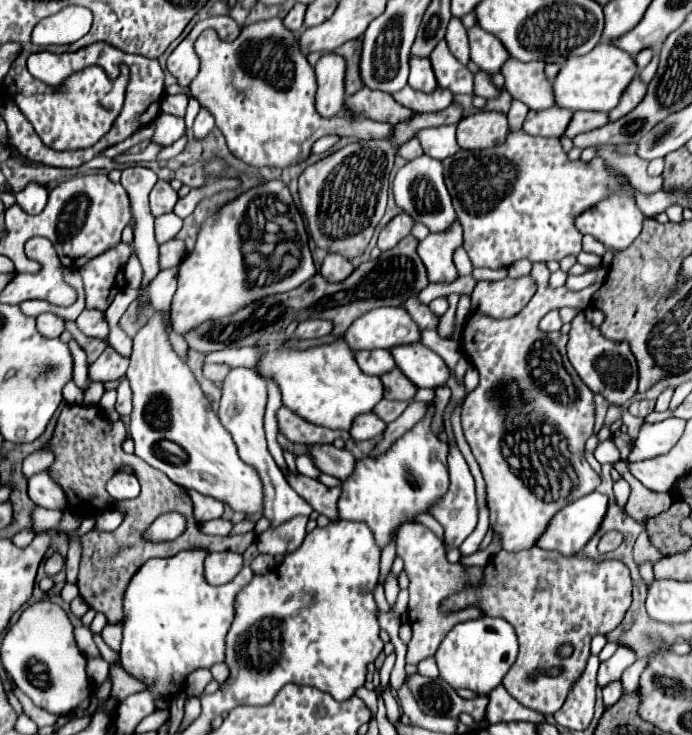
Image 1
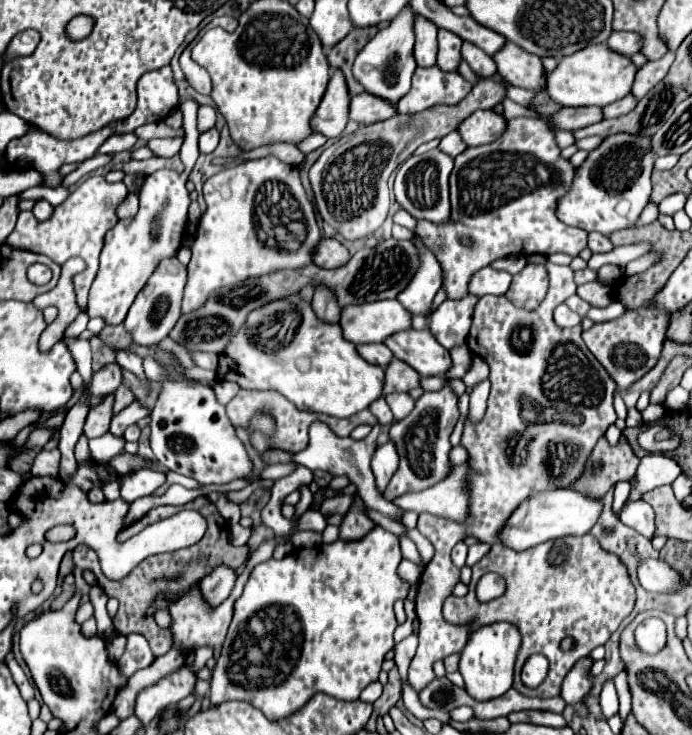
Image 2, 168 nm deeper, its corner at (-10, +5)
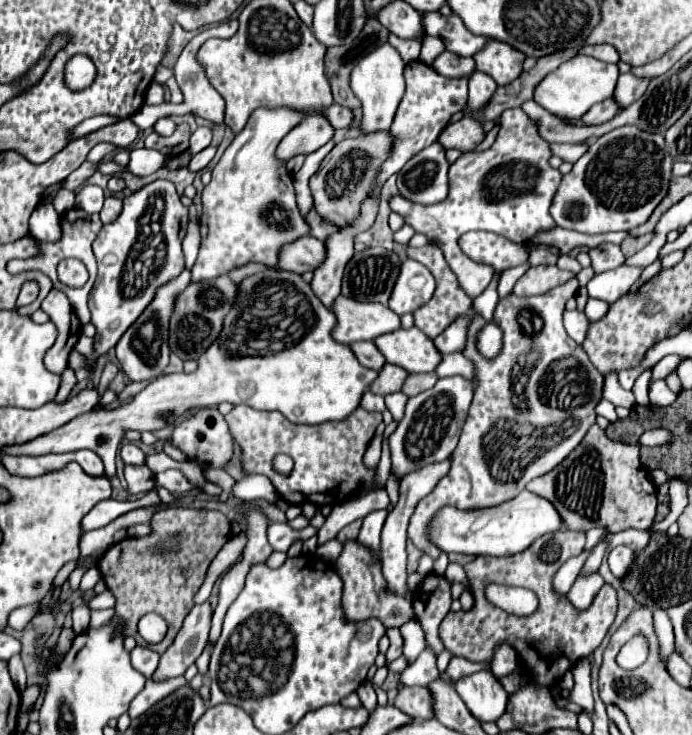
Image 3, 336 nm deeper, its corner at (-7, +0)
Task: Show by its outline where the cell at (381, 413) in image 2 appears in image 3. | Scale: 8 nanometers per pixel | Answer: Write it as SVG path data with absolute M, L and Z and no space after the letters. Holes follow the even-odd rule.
M370 390L364 392L364 398L360 402L360 406L368 412L384 412L386 410L386 404L384 404L384 398L378 396L378 394L372 394Z

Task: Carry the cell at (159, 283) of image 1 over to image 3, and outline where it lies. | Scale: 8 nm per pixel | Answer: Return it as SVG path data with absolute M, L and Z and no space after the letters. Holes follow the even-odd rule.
M194 204L189 207L188 228L186 238L182 242L184 258L186 258L186 268L190 270L194 266L198 257L198 246L201 244L201 235L198 232L199 214Z

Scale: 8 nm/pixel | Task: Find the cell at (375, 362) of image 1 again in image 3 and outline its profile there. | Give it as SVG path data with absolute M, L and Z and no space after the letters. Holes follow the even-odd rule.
M356 342L356 344L350 344L350 350L354 352L354 356L362 366L372 368L376 372L386 364L386 358L380 354L374 342Z

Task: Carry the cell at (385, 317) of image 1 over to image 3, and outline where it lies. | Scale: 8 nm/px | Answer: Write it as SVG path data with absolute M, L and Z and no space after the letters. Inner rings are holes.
M338 296L332 312L338 318L338 324L332 332L332 338L340 344L352 344L360 340L374 340L382 334L400 330L400 318L382 304L362 304L352 298Z

